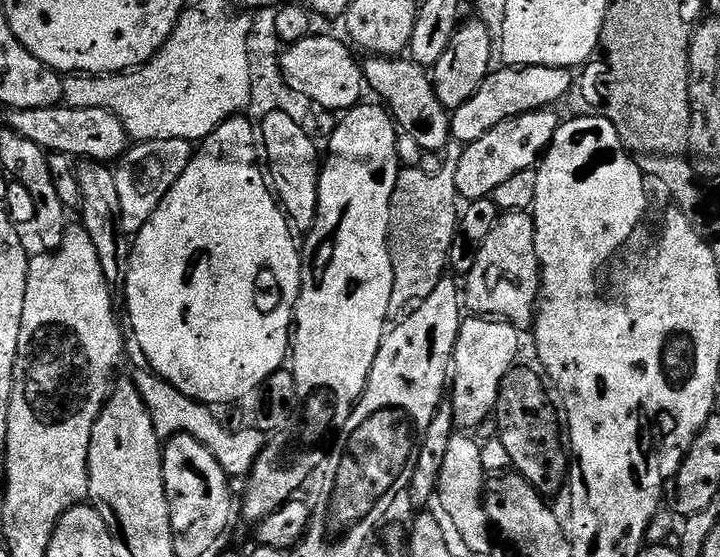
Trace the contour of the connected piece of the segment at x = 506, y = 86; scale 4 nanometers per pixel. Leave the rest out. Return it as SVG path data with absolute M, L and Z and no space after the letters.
M546 66L505 68L486 77L482 87L461 108L457 109L456 136L467 144L484 138L500 126L528 114L551 109L572 88L573 73L566 68Z

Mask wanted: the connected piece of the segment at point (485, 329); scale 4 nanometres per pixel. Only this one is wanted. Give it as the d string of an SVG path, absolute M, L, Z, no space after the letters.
M483 318L484 320L465 319L460 325L460 337L456 343L456 354L454 357L454 383L450 388L451 411L455 417L464 422L463 427L475 430L488 415L496 408L496 403L501 403L502 389L505 387L506 379L513 375L516 363L524 352L523 327L508 323L503 318Z

